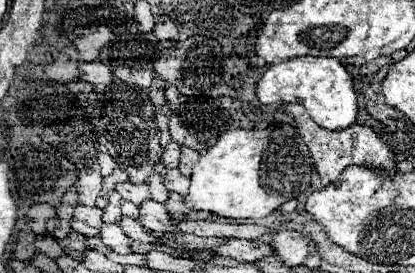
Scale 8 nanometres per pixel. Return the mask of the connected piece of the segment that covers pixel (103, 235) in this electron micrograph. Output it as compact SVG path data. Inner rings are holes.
M103 224L99 228L99 238L101 242L115 254L127 254L131 252L131 238L127 238L121 230L119 224Z

